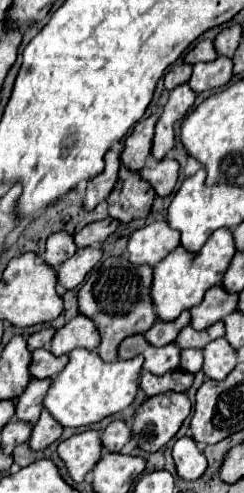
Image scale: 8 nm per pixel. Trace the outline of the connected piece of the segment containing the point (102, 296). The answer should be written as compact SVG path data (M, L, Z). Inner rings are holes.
M125 256L105 258L101 260L83 280L77 292L79 314L91 318L95 328L101 334L101 344L97 348L103 362L117 360L117 346L123 338L133 334L143 334L155 324L155 316L151 310L151 266L131 266Z

